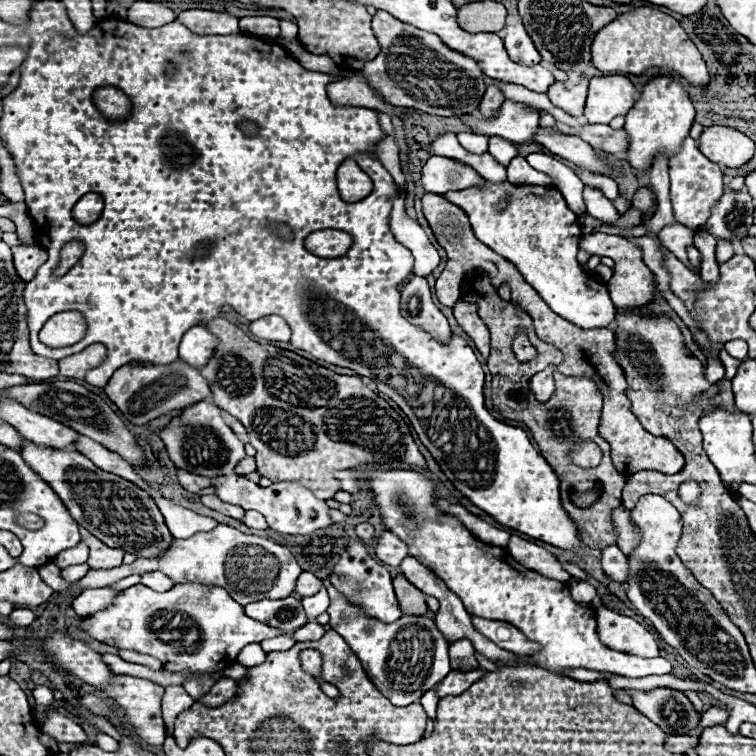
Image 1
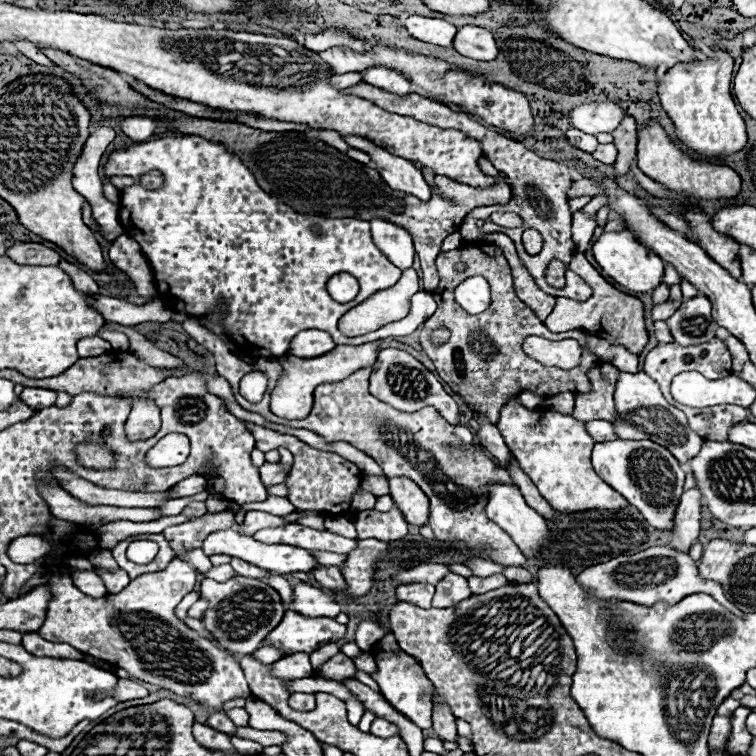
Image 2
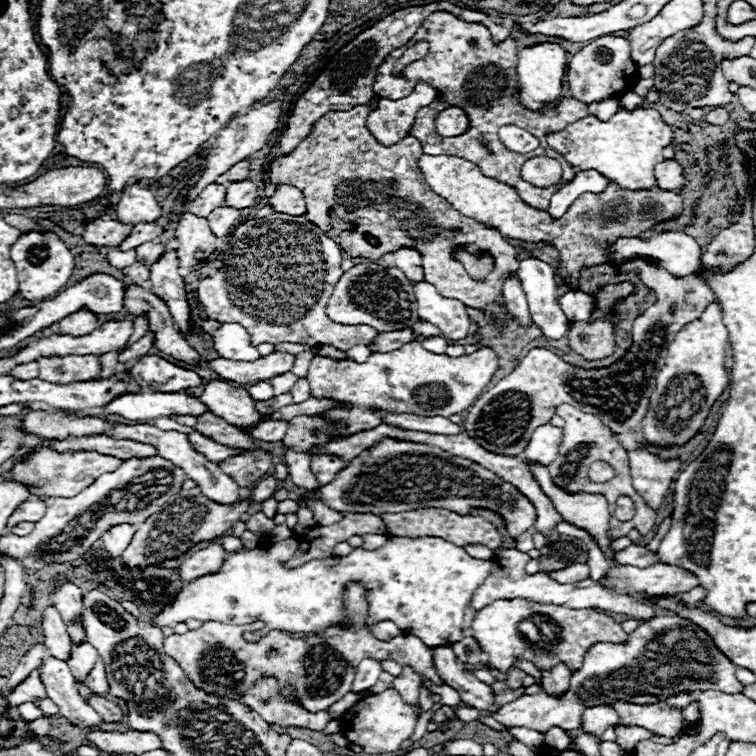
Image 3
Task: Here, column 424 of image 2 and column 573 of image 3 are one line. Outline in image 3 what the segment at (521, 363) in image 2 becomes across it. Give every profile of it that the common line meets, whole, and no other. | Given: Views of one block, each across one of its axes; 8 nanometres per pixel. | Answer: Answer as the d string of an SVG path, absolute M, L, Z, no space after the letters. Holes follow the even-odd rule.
M608 320L594 322L570 322L570 350L584 356L586 360L602 360L610 356L616 348L614 332ZM586 334L588 342L582 342L578 336Z

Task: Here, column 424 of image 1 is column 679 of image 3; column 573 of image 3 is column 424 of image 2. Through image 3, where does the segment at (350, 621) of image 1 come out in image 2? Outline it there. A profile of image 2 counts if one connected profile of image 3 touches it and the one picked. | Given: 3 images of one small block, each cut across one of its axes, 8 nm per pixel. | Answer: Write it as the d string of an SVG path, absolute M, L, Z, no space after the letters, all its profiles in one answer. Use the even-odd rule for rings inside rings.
M392 634L384 636L380 642L374 644L372 656L378 664L378 672L374 672L372 678L378 682L384 698L400 714L404 714L408 720L412 720L422 730L432 728L432 718L430 718L430 714L432 714L432 682L424 676L418 660L410 658L404 652L398 652L398 644L396 644L396 638Z

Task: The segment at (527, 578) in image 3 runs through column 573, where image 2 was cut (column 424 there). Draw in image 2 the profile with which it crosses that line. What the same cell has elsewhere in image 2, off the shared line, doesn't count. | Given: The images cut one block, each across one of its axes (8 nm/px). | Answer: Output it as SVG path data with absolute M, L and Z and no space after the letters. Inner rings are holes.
M400 584L396 588L396 596L400 602L410 602L420 608L430 608L434 598L432 584Z

